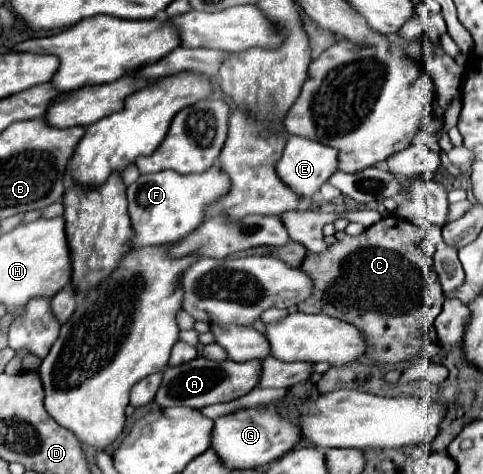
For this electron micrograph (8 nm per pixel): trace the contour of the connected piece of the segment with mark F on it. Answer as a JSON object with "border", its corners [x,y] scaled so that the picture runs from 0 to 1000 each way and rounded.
{"border":[[[437,352],[404,369],[375,369],[362,361],[288,369],[288,378],[263,395],[267,458],[275,479],[275,500],[267,508],[267,521],[375,508],[375,500],[387,500],[400,483],[416,475],[420,441],[441,424],[449,424],[470,403],[474,403],[474,373],[458,365],[453,352]]]}

